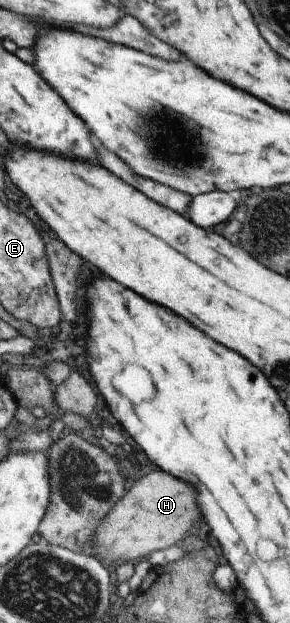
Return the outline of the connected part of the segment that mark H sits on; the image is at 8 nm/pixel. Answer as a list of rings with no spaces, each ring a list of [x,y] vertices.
[[[163,470],[149,472],[147,476],[135,477],[129,481],[125,494],[113,508],[101,518],[91,544],[93,558],[110,568],[137,558],[148,559],[153,552],[179,544],[193,524],[201,518],[197,510],[197,488],[193,484],[181,482]]]

